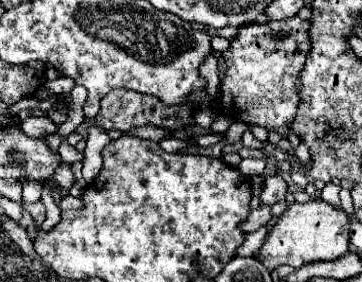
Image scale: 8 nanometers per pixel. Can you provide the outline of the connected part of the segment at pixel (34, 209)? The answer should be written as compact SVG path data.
M21 202L25 208L27 208L27 212L33 216L33 220L35 220L35 224L37 226L41 226L41 222L45 220L45 206L43 206L43 202L35 202L35 204L27 204L27 202Z

